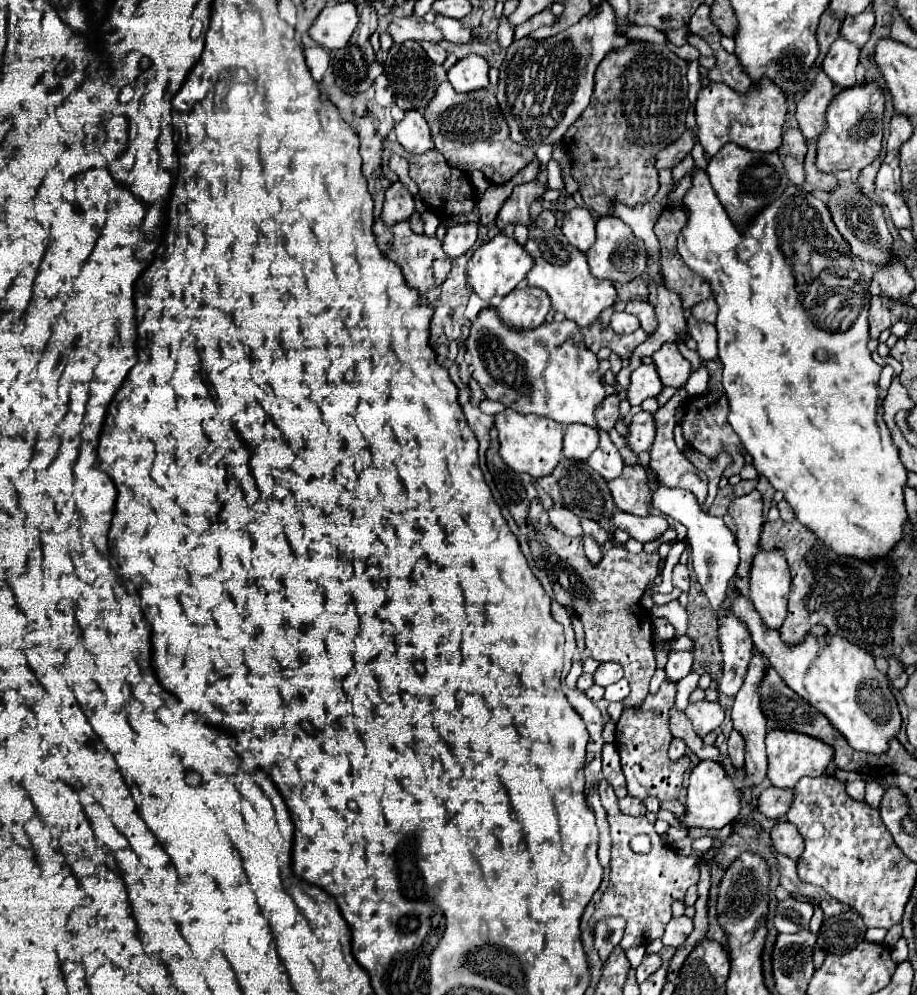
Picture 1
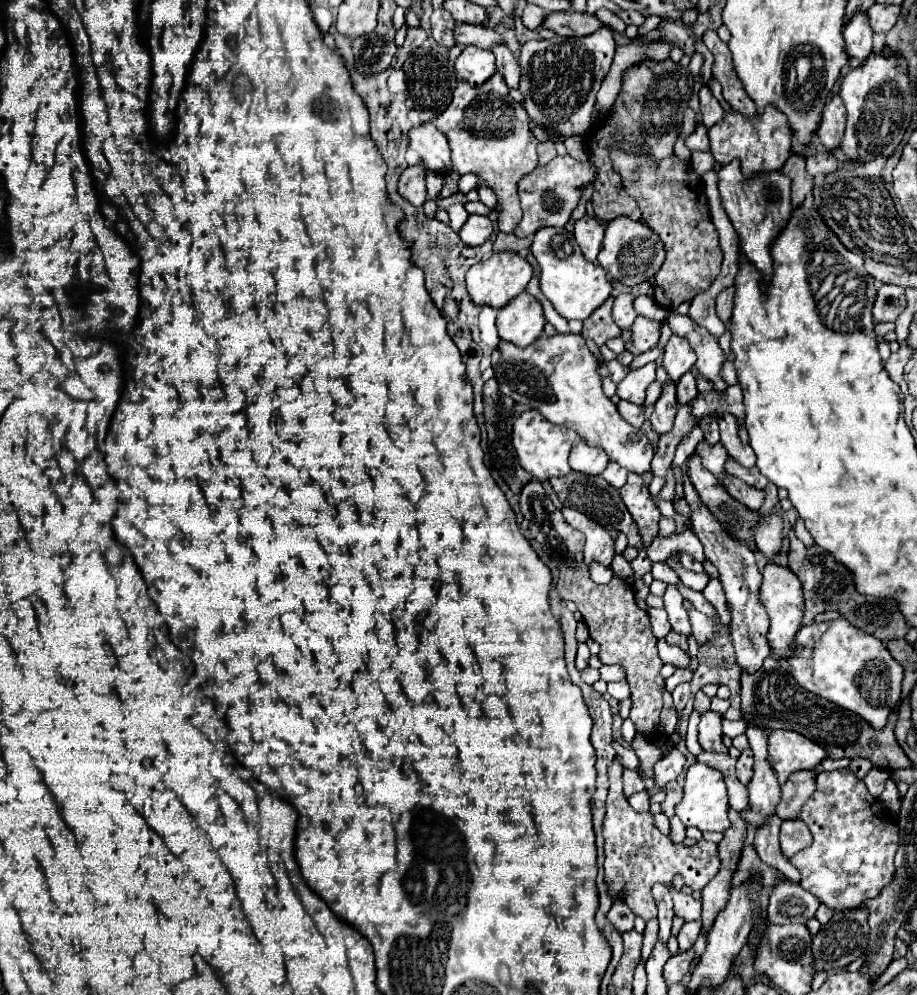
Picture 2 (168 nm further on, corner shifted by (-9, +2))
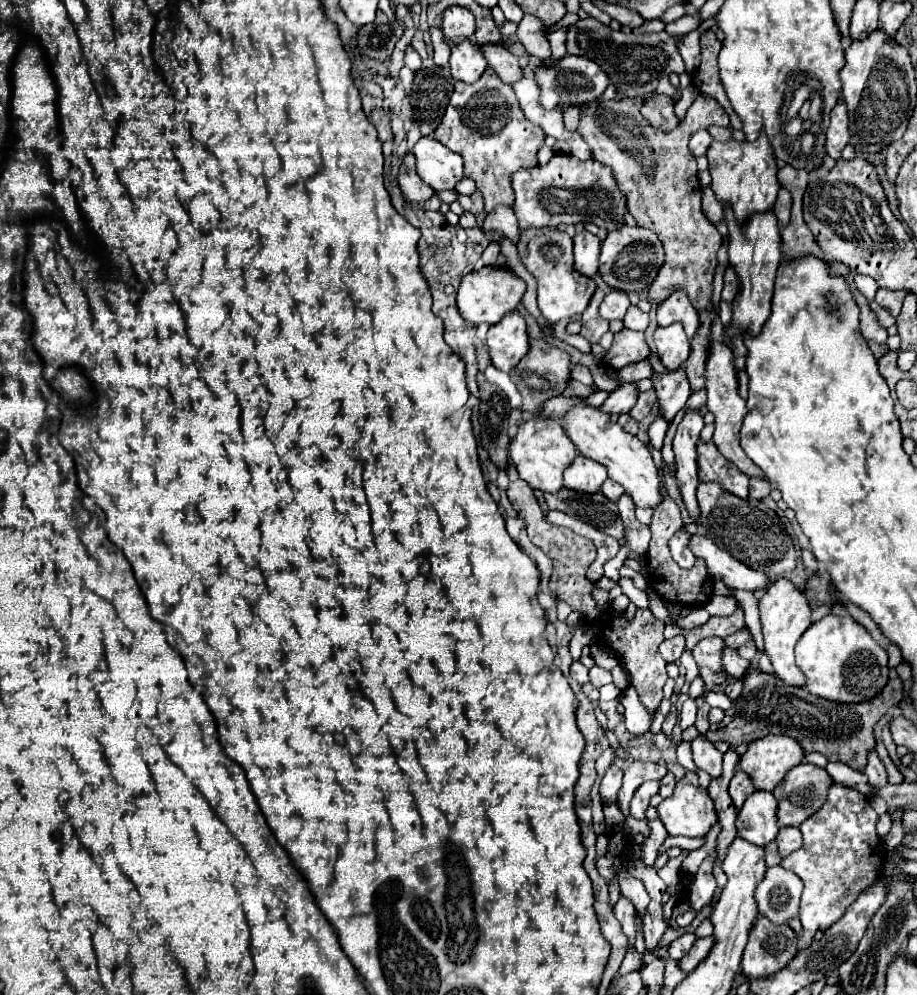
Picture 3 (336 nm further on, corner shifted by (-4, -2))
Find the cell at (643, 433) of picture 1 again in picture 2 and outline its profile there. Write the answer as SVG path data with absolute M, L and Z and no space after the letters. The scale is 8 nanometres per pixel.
M670 382L664 386L662 396L658 398L658 402L654 404L654 412L650 416L650 424L652 430L656 434L664 434L672 430L674 424L674 416L678 410L678 402L676 402L676 386Z

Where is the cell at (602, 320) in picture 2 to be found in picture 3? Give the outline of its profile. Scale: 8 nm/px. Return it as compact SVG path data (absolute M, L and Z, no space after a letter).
M597 288L595 294L593 294L593 298L591 298L591 302L589 302L589 306L585 308L585 312L583 312L583 316L581 316L581 322L583 322L581 336L585 336L591 344L599 342L599 338L609 330L609 322L603 320L603 318L599 316L599 312L597 312L603 296L605 296L605 292Z

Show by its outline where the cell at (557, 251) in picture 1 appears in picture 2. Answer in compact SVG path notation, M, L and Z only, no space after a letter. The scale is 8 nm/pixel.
M540 228L534 234L530 250L536 256L538 266L542 268L540 288L544 296L566 320L586 320L612 294L612 284L606 276L606 270L584 258L572 232L568 232L566 228Z

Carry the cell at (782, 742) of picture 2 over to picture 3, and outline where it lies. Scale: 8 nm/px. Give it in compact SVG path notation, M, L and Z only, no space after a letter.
M763 736L747 746L739 768L751 778L755 790L773 790L787 770L803 762L803 748L789 736Z

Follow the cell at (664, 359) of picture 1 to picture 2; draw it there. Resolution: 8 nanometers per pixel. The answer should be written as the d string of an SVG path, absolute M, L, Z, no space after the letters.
M672 334L672 338L666 344L666 354L662 360L662 366L670 374L670 380L678 382L694 366L694 362L696 362L696 354L690 348L690 344L684 338Z

